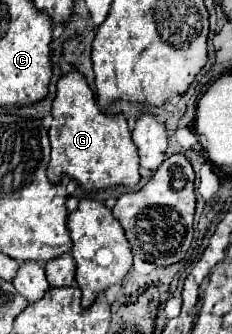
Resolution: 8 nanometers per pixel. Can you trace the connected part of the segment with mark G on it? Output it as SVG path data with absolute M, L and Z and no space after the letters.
M77 70L65 72L57 82L51 116L51 162L47 168L51 184L59 184L63 176L75 180L83 190L107 190L111 186L135 188L139 184L139 156L127 120L121 114L103 114L95 102L93 90Z

